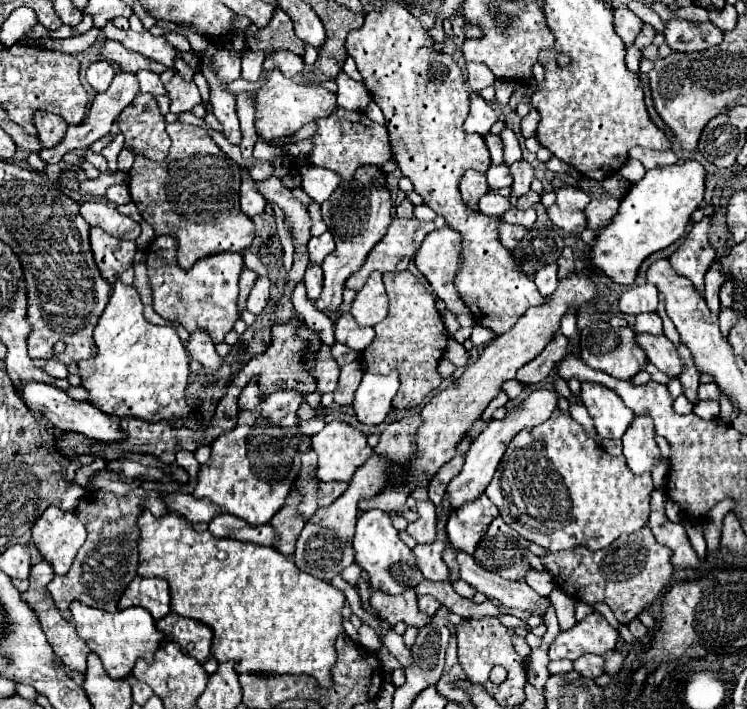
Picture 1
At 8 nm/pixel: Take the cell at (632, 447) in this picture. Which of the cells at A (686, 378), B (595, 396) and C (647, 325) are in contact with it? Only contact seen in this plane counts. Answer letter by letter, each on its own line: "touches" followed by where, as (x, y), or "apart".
A: apart
B: touches (628, 427)
C: apart

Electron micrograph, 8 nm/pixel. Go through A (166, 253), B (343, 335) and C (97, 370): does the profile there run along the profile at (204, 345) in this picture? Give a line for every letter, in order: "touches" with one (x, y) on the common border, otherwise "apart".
A: touches (208, 335)
B: apart
C: touches (187, 352)

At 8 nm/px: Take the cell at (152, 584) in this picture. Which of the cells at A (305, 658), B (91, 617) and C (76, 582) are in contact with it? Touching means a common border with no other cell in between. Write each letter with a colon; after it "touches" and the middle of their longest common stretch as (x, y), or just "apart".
A: touches (162, 579)
B: touches (140, 607)
C: touches (124, 590)

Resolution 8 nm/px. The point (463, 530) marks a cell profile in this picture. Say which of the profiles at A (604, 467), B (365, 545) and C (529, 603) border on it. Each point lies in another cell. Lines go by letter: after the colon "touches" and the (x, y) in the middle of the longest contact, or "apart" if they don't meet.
A: touches (493, 502)
B: apart
C: touches (462, 550)

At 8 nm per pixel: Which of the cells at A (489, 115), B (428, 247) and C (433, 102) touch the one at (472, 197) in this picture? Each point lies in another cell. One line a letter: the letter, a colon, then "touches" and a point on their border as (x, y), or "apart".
A: apart
B: apart
C: touches (459, 181)

